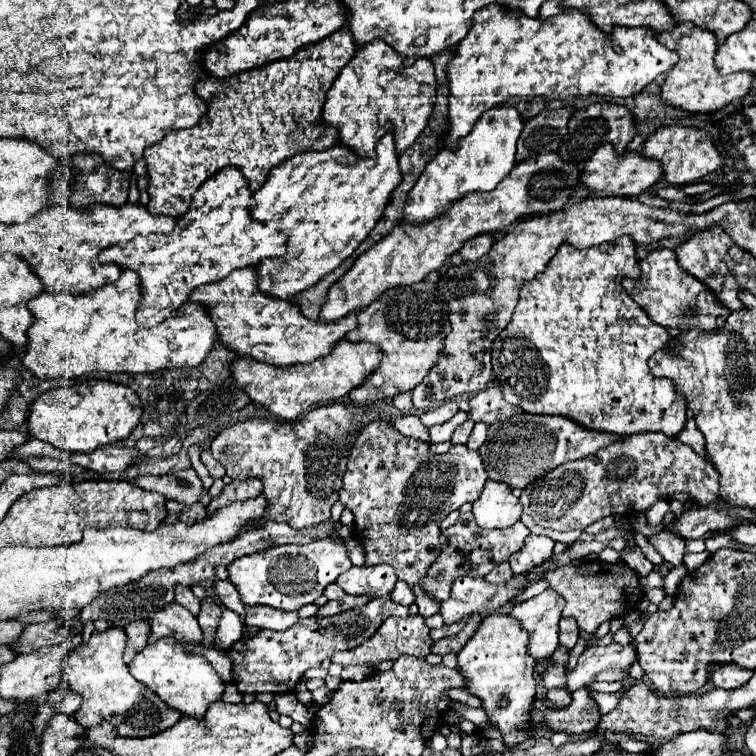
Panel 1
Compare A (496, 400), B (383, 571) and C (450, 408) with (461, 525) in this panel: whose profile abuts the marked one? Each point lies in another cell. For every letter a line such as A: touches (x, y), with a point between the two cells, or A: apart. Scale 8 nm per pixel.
A: apart
B: apart
C: apart

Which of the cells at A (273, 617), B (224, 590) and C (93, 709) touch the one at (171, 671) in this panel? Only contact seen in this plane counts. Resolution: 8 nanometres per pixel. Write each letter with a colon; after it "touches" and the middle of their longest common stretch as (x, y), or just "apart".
A: apart
B: apart
C: touches (152, 691)

